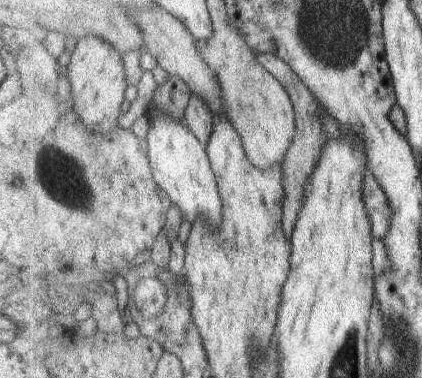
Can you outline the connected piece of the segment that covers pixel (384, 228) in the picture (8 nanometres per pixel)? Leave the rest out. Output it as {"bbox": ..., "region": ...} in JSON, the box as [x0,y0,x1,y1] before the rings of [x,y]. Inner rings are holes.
{"bbox":[364,171,395,238],"region":[[[372,171],[367,173],[364,193],[374,224],[375,238],[385,238],[391,232],[395,209],[378,176]]]}

